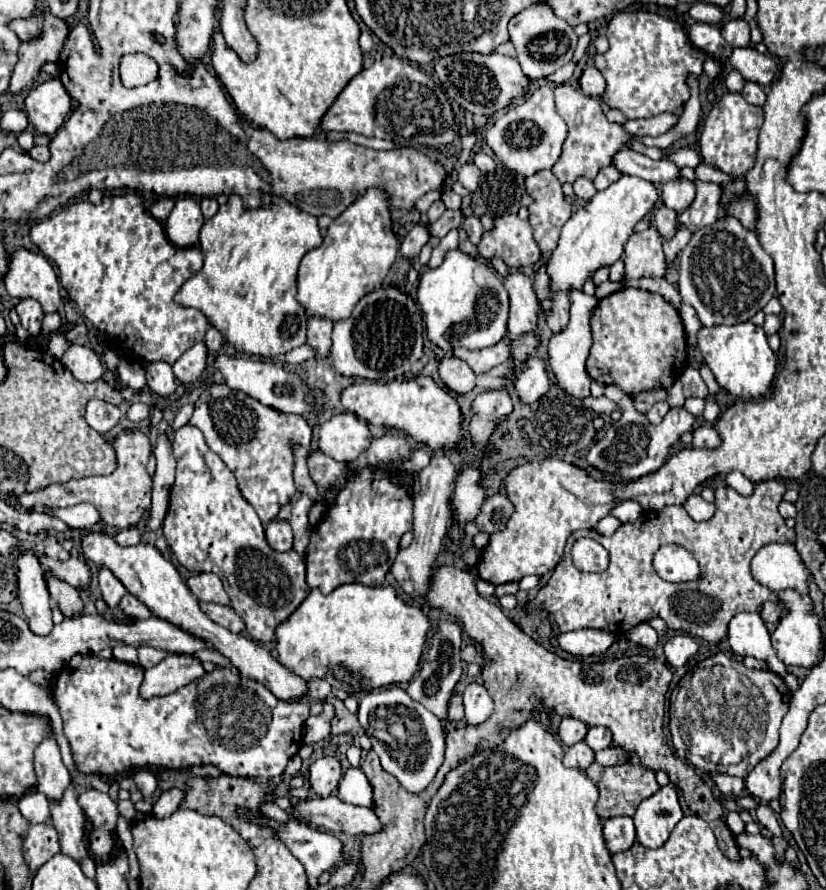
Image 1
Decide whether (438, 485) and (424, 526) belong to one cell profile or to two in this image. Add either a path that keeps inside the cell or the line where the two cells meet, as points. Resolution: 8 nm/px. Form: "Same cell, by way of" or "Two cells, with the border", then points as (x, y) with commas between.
Same cell, by way of (421, 518)

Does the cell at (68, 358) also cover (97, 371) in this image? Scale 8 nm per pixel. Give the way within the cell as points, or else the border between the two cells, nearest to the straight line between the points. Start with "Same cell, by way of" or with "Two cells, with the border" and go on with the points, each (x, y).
Same cell, by way of (81, 360)

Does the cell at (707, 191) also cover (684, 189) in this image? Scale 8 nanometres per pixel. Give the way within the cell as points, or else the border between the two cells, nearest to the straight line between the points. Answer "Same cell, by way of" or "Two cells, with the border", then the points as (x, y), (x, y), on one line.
Two cells, with the border (678, 213), (688, 208), (696, 196), (695, 183), (691, 182), (688, 178), (680, 177)

